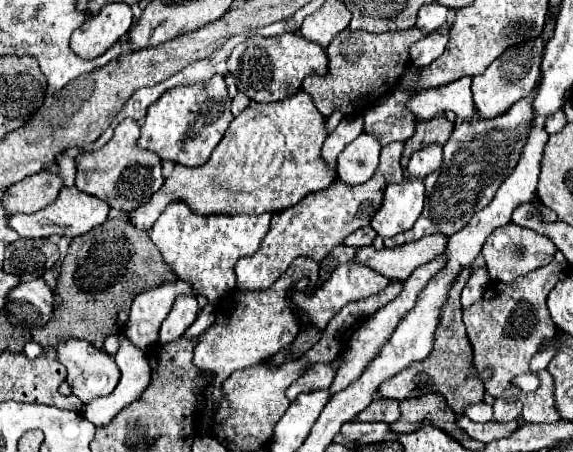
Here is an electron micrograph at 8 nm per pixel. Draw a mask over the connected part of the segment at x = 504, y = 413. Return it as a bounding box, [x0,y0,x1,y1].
[495,399,521,423]

